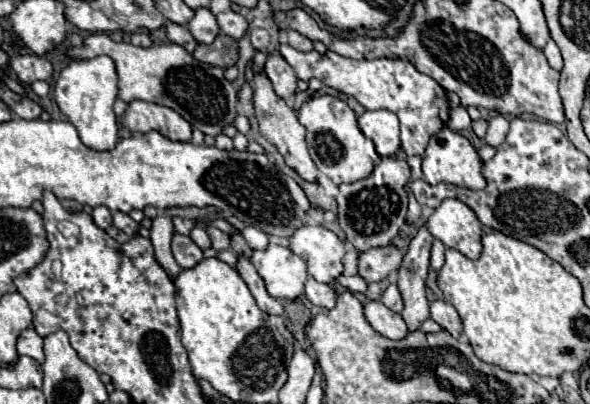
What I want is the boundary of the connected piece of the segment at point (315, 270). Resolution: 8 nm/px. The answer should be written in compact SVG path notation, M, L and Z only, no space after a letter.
M304 224L290 236L290 250L308 264L308 274L330 284L342 274L344 242L324 226Z

